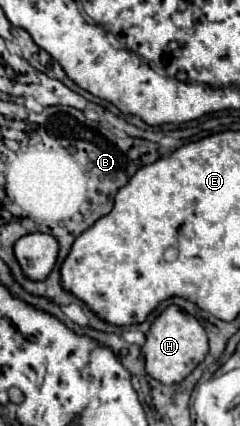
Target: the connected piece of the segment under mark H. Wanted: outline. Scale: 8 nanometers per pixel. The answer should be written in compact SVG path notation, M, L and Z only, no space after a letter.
M168 306L150 326L146 334L146 344L142 346L142 354L146 360L146 372L154 380L162 384L178 384L208 354L208 336L194 316L182 312L178 306Z

